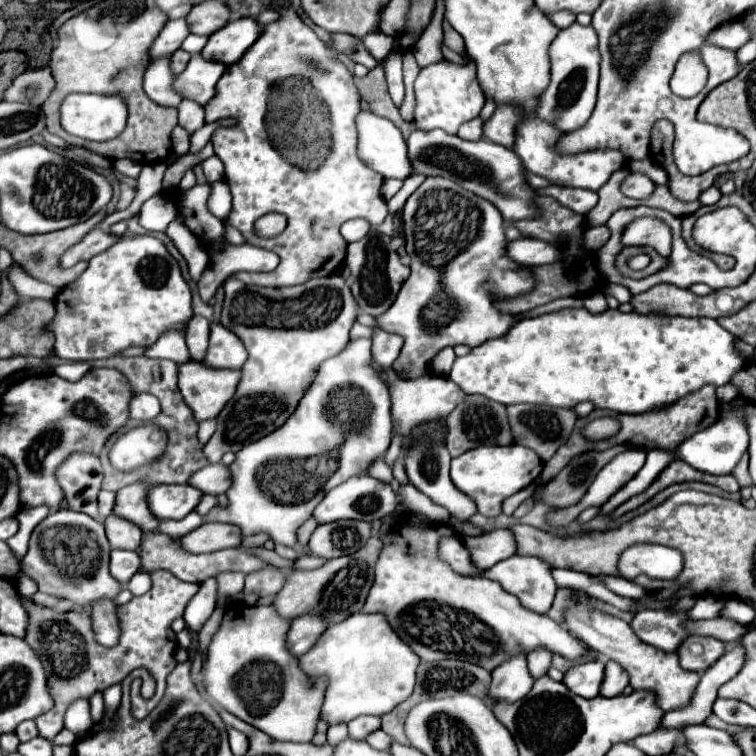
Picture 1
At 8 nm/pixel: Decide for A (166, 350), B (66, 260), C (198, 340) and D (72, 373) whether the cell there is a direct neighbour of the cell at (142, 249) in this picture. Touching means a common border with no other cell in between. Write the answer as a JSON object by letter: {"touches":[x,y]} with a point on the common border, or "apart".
{"A":{"touches":[164,331]},"B":{"touches":[103,250]},"C":{"touches":[188,321]},"D":{"touches":[76,361]}}

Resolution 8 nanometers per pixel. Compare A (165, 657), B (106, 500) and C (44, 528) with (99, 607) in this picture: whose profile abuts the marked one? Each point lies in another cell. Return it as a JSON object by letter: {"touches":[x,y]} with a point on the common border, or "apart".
{"A":{"touches":[94,631]},"B":"apart","C":{"touches":[100,598]}}

